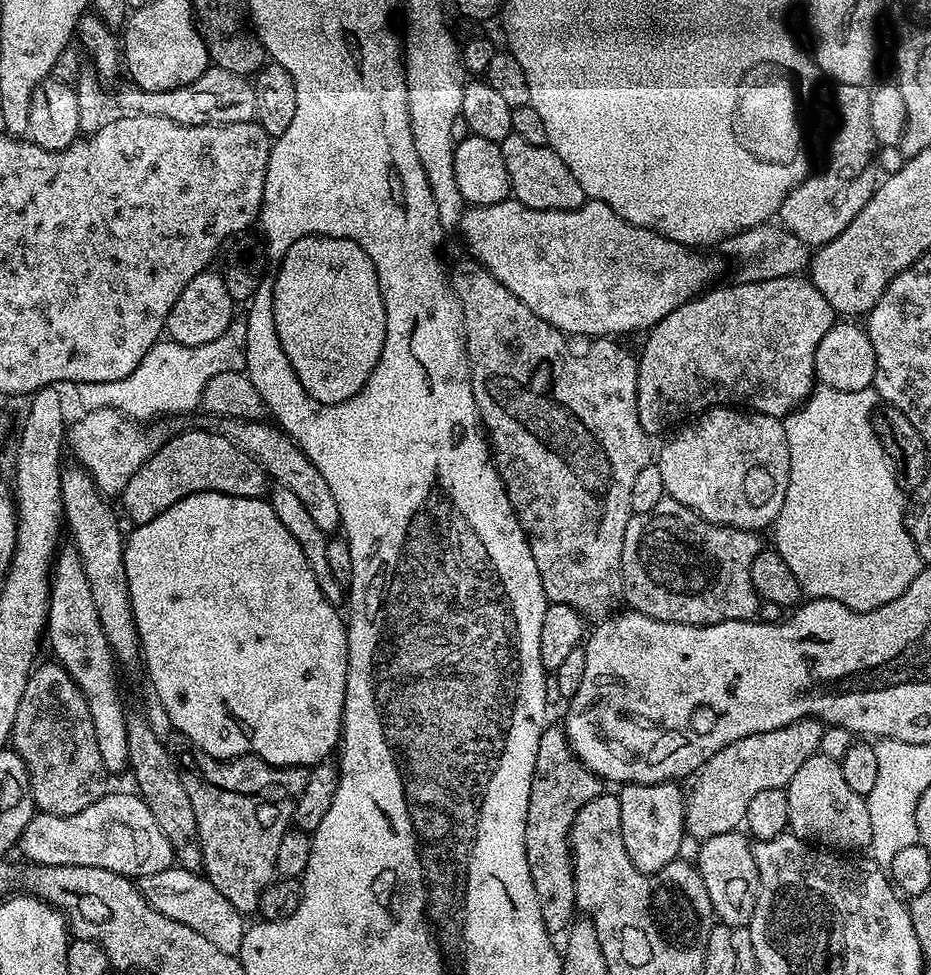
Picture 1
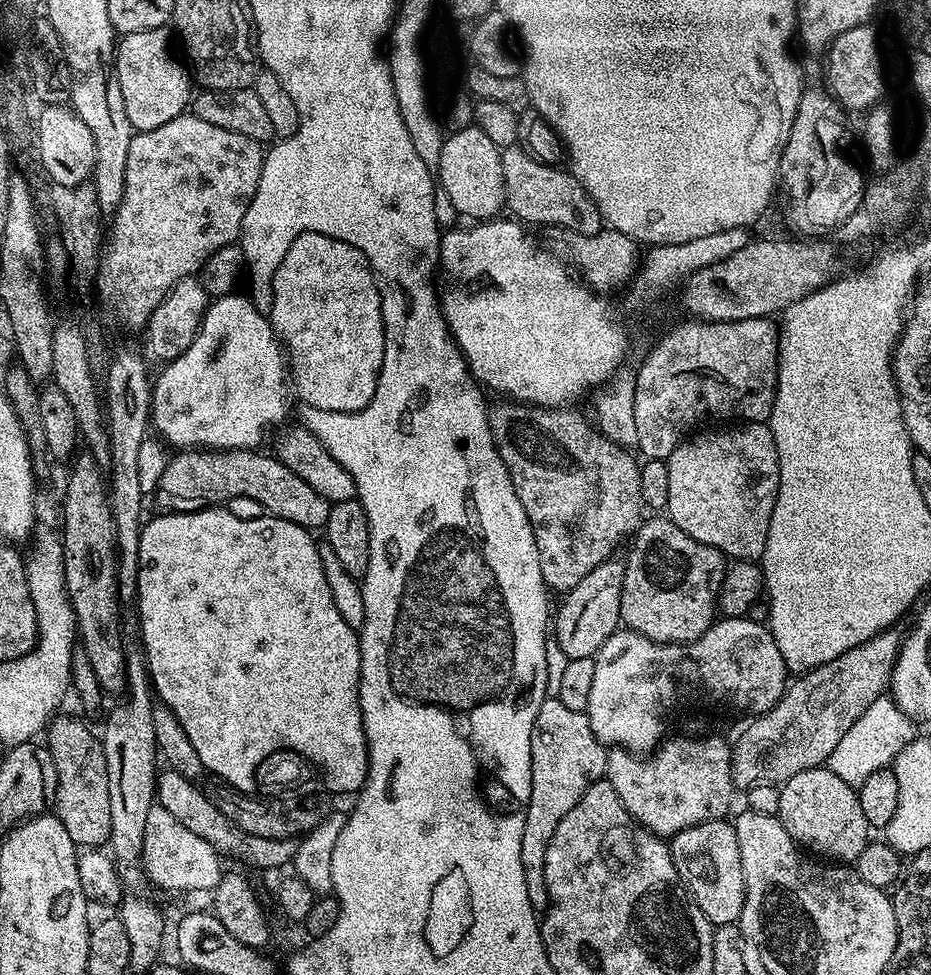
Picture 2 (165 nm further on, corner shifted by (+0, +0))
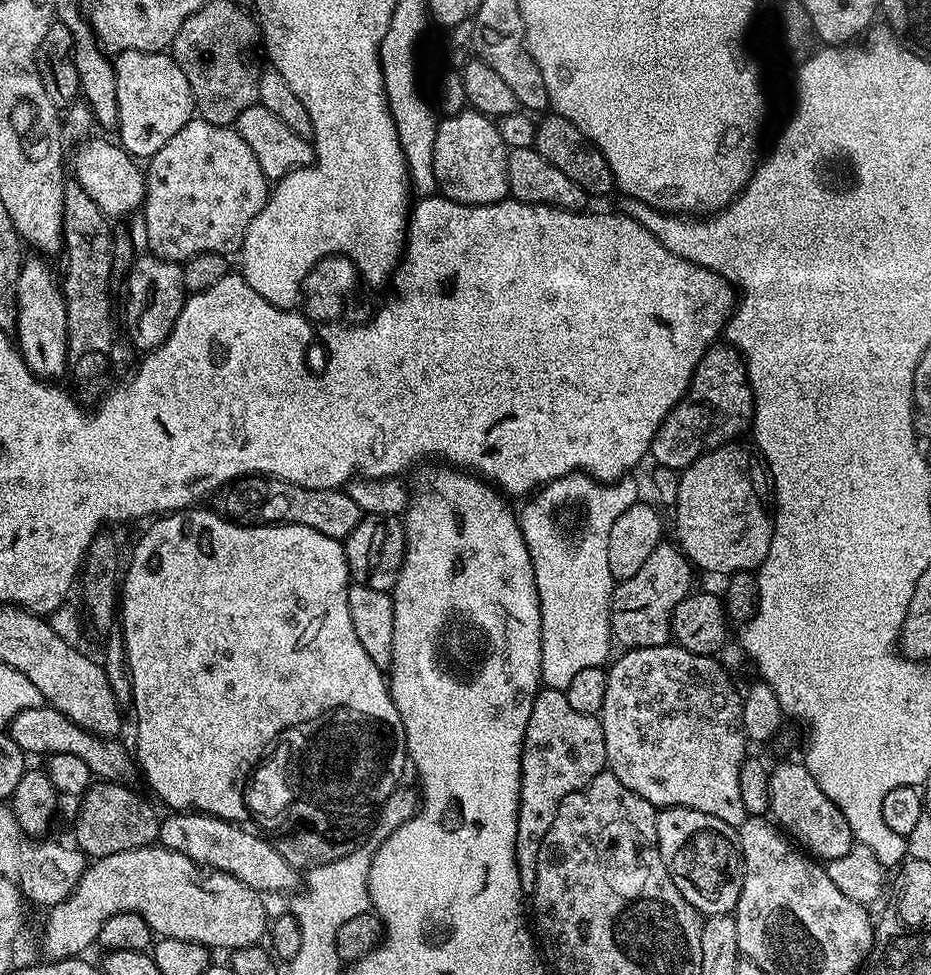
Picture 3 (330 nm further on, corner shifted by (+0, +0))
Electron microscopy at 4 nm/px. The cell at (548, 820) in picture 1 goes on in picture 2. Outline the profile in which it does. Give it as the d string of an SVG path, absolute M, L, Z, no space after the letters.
M545 698L542 706L538 710L538 718L534 718L534 730L530 734L530 802L526 806L526 822L522 826L522 874L526 878L526 895L530 897L530 906L537 914L543 914L548 911L548 887L546 886L546 846L550 846L550 838L554 838L554 830L558 830L558 822L562 822L562 818L566 818L566 813L578 803L578 798L582 798L582 794L586 794L586 790L590 790L590 786L594 782L605 779L604 771L606 770L606 762L608 761L609 749L594 734L594 730L590 730L590 722L588 721L587 712L579 712L578 710L570 710L566 706L562 706L559 698Z

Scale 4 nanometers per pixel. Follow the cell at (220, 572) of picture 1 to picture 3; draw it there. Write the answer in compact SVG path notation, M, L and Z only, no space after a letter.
M181 510L171 514L165 514L152 524L144 532L144 537L136 544L132 552L132 561L127 561L126 571L122 576L122 591L118 596L118 620L122 625L124 634L124 649L128 655L128 669L132 675L132 703L131 711L136 711L136 748L134 747L134 759L142 773L142 780L148 783L148 788L168 807L168 810L191 810L206 816L217 816L219 820L239 821L239 816L248 816L247 802L238 802L238 782L244 780L246 766L252 764L252 759L260 753L262 742L270 739L271 732L280 732L284 724L290 724L292 720L300 720L304 716L316 716L322 714L322 709L339 706L340 700L348 700L344 686L366 686L370 682L383 682L385 673L374 662L370 662L370 654L362 650L362 642L358 642L358 634L354 634L354 622L350 622L350 602L348 601L348 586L350 577L348 574L348 563L344 553L343 543L326 534L318 534L318 530L310 530L310 526L301 524L257 524L233 522L223 515L215 516L212 512L196 512L197 510Z

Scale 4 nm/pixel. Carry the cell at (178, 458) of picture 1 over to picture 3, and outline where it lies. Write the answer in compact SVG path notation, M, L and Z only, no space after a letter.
M242 476L227 485L227 515L236 522L255 522L257 524L301 524L310 526L310 530L318 530L318 534L326 534L330 538L343 541L345 536L353 532L362 519L358 502L348 496L347 491L340 488L303 488L291 484L289 480L278 480L270 476Z

